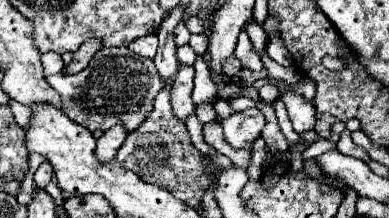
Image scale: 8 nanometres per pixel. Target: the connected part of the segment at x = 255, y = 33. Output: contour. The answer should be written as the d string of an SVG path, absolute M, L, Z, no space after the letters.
M254 20L252 24L248 24L248 26L246 26L246 34L248 34L248 38L250 38L250 42L252 42L252 46L254 46L254 50L256 50L256 52L266 50L268 38L266 38L264 28L262 28L256 20Z

